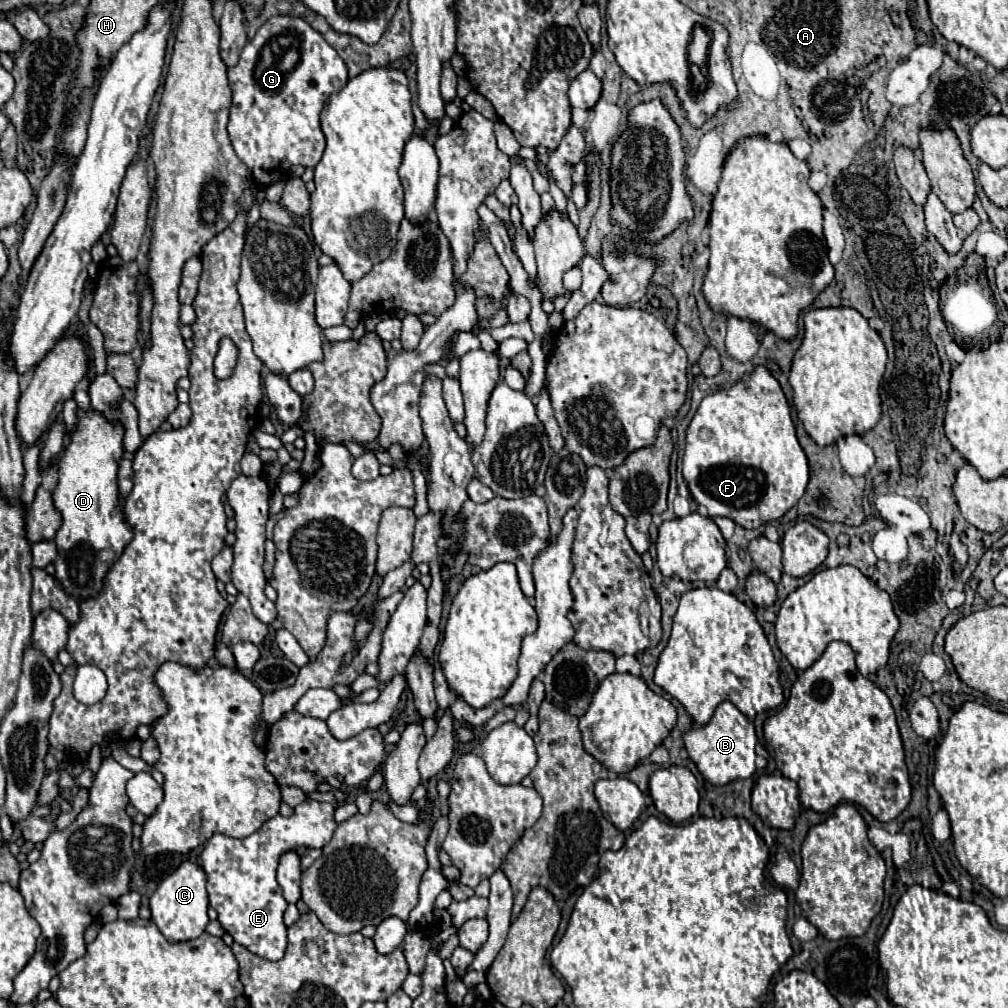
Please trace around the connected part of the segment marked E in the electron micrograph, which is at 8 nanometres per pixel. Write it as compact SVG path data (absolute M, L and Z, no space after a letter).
M304 801L302 805L294 807L292 817L276 815L268 819L258 829L258 833L246 839L234 839L216 833L206 843L200 855L200 863L208 875L210 905L216 909L218 921L234 937L236 943L270 961L278 961L284 957L286 925L282 921L282 915L288 903L276 881L278 859L292 847L324 847L330 843L334 831L334 805Z

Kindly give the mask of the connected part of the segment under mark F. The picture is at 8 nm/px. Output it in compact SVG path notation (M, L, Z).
M758 365L748 379L704 397L686 431L682 475L696 503L704 505L710 517L728 517L746 529L780 519L798 503L808 485L810 469L806 453L798 443L784 391L766 367Z

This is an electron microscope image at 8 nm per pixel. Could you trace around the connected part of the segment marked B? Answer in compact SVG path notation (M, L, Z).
M730 701L716 707L710 723L686 731L684 745L698 771L712 785L726 785L734 779L746 779L767 766L768 753L757 738L753 721Z

